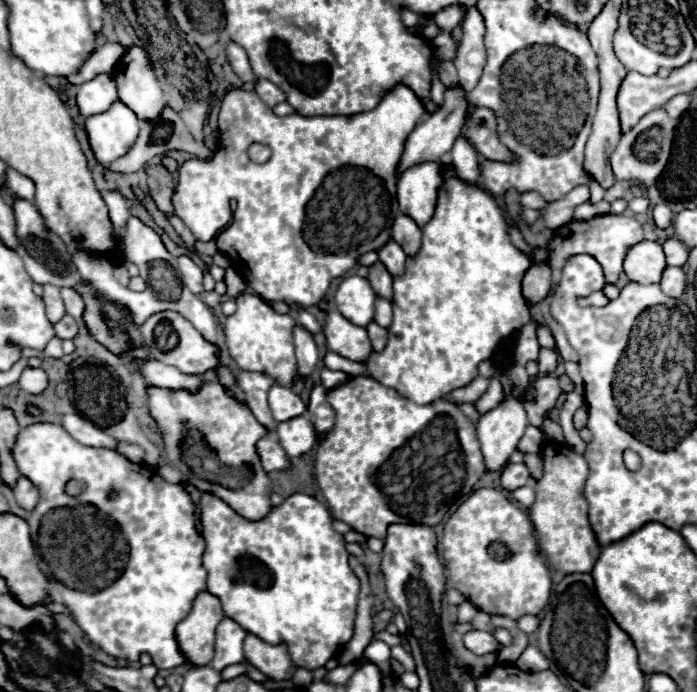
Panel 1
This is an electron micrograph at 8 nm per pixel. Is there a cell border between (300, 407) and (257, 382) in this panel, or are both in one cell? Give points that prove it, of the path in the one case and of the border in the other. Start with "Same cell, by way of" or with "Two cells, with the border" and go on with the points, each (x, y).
Two cells, with the border (274, 385), (272, 386), (272, 388), (270, 388), (270, 391), (268, 392), (268, 404), (273, 419), (279, 423)

